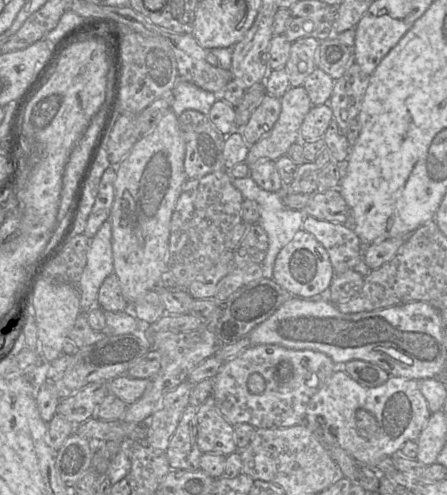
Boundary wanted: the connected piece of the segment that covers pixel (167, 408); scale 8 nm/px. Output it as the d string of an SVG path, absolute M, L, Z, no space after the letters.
M185 381L164 397L160 408L147 421L148 433L145 444L154 449L166 451L182 413L189 405L193 385Z

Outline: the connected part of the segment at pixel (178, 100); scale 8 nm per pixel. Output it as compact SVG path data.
M179 79L172 89L173 103L171 110L179 117L186 110L199 111L208 115L211 107L216 102L217 97L214 93L203 90L202 88Z

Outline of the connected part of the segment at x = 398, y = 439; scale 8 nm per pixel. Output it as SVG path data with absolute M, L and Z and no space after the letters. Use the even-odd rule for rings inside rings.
M337 367L310 399L305 424L311 431L315 431L325 422L341 448L360 464L375 469L383 459L399 454L407 441L416 441L431 414L420 391L419 381L391 376L380 386L364 387L350 377L343 367ZM359 409L372 414L379 425L378 432L371 439L363 438L357 431L355 413Z

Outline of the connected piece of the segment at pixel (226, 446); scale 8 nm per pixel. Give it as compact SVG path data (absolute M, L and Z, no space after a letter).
M212 396L197 409L196 419L196 442L202 454L227 456L238 451L234 426L221 415Z

